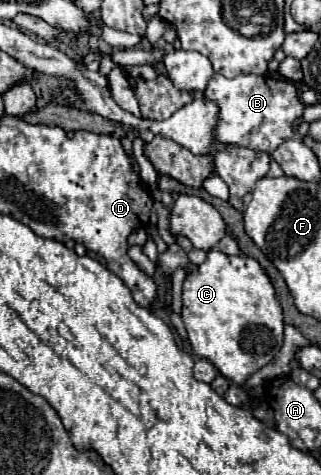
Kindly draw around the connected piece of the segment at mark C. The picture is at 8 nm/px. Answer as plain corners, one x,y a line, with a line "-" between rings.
211,249
205,263
199,265
195,275
189,275
183,283
183,313
181,319
187,327
187,335
193,353
211,361
217,371
229,381
243,385
255,371
265,367
283,345
283,311
275,295
275,287
261,265
247,255
229,257
217,249

